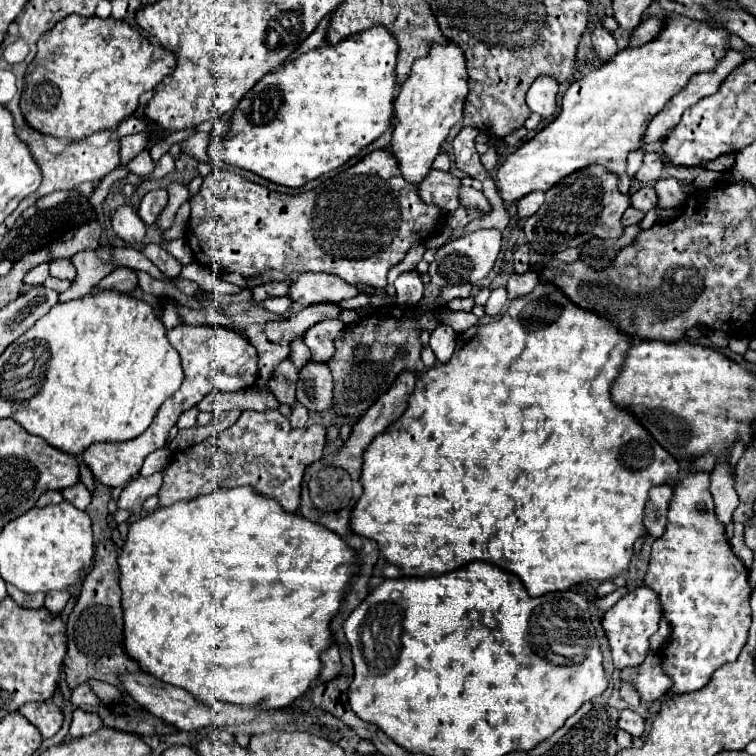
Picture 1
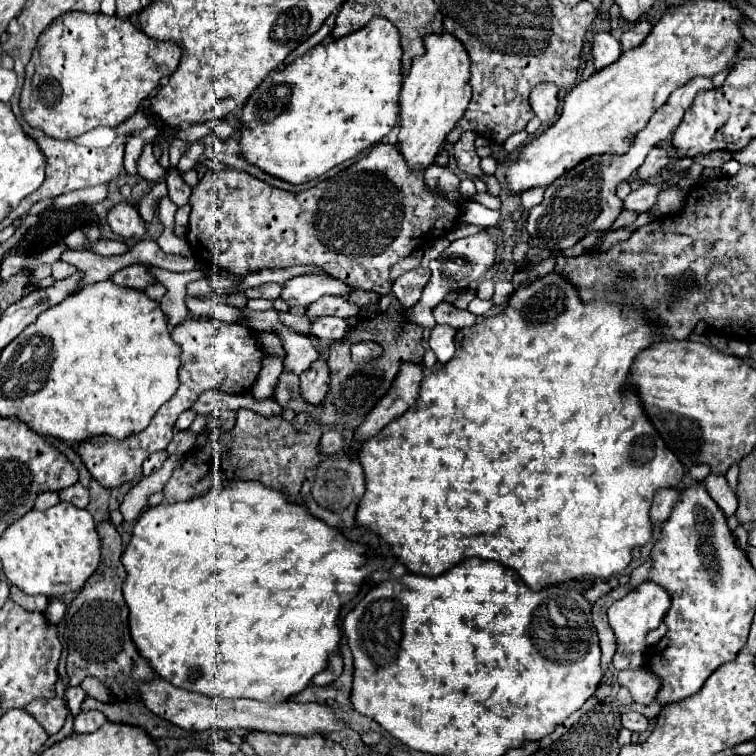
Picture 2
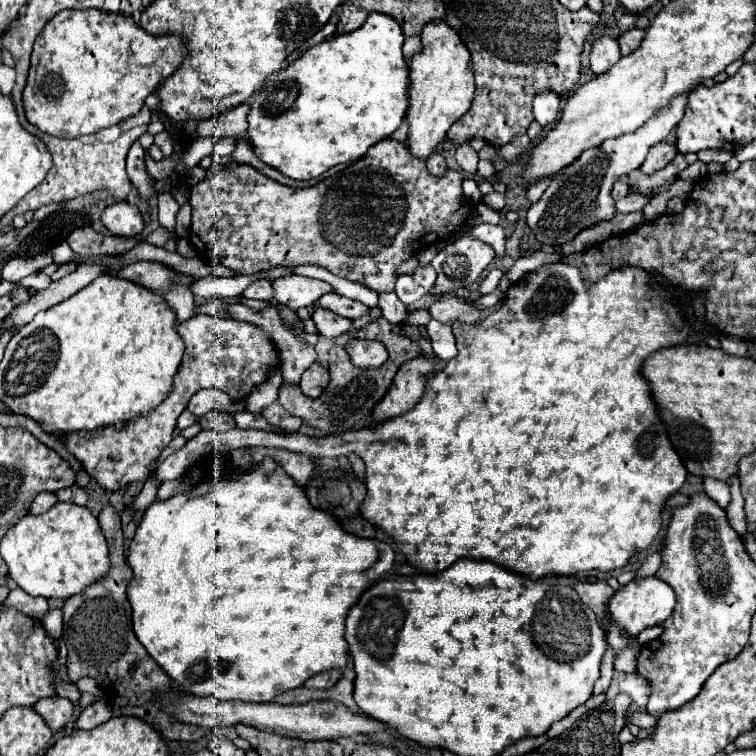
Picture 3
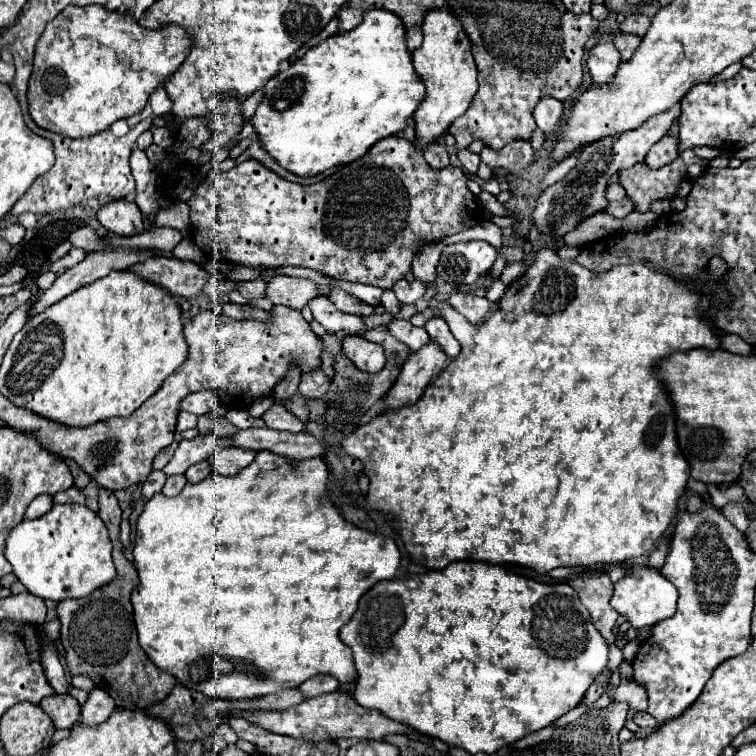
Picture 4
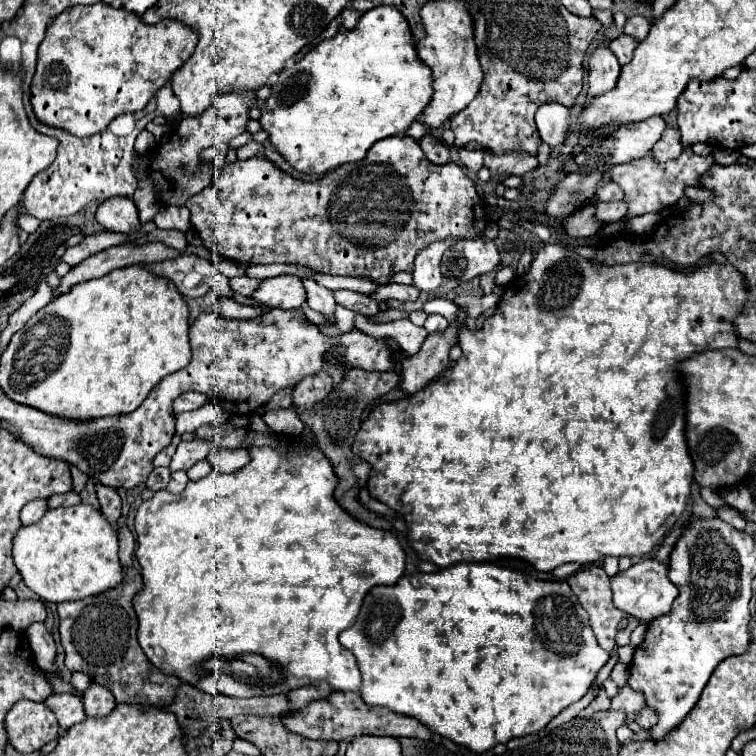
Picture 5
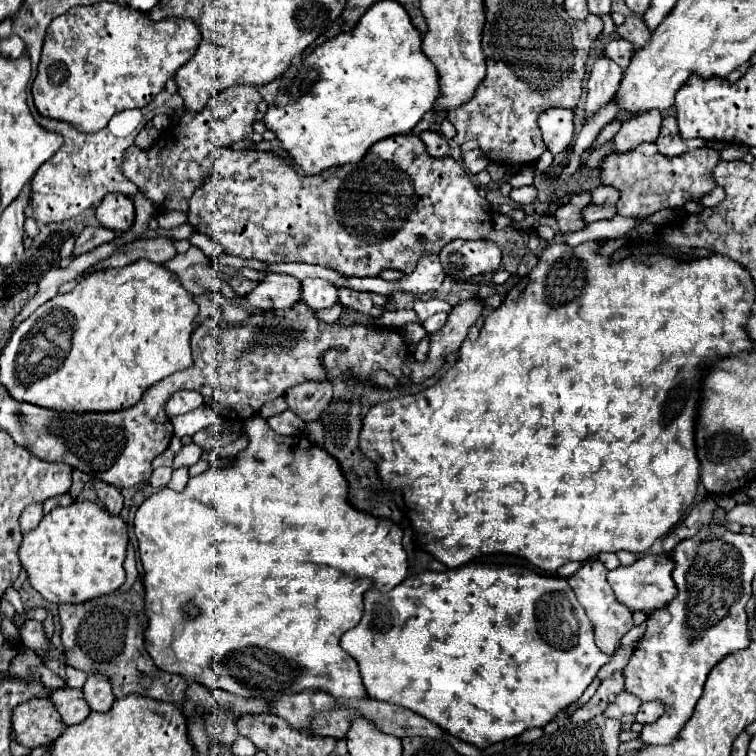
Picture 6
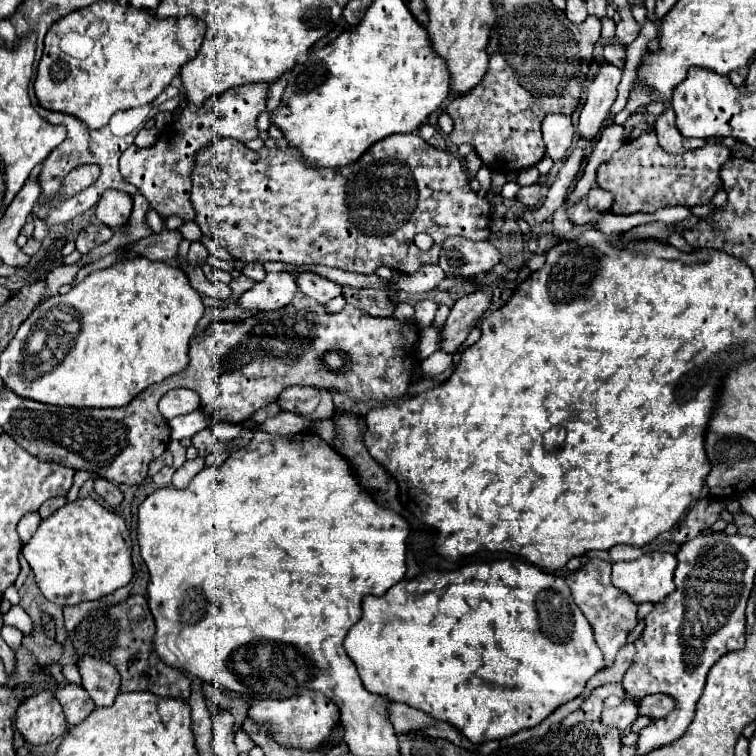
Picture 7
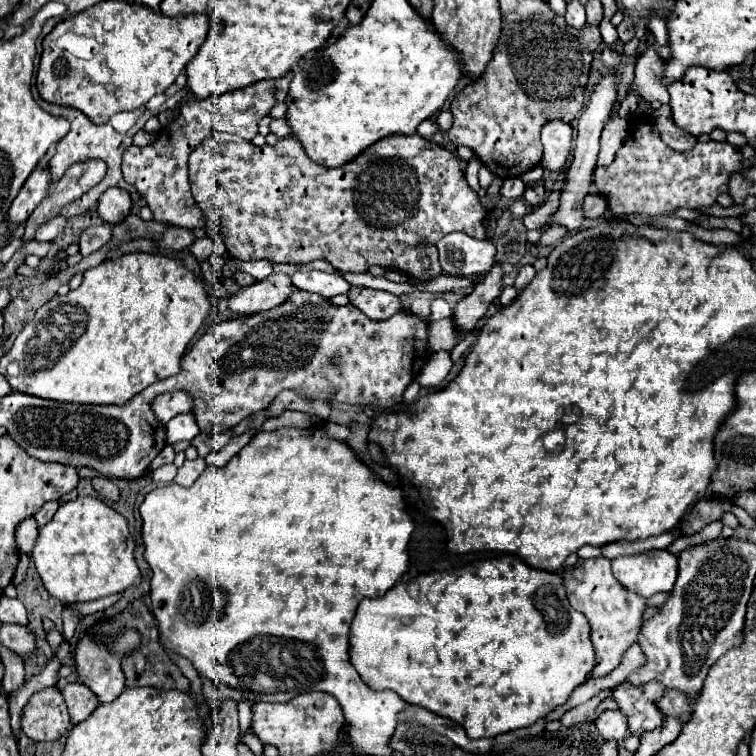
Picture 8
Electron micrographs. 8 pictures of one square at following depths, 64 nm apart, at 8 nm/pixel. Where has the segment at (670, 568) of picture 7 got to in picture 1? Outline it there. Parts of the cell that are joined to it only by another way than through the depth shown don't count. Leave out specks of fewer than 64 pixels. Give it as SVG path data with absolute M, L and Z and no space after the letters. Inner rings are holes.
M642 586L636 588L634 592L626 594L620 598L604 616L602 616L602 628L606 632L606 638L610 642L614 666L618 670L630 668L630 666L640 666L646 658L646 652L650 648L650 636L658 630L658 622L662 618L662 606L660 598L656 598L656 592Z

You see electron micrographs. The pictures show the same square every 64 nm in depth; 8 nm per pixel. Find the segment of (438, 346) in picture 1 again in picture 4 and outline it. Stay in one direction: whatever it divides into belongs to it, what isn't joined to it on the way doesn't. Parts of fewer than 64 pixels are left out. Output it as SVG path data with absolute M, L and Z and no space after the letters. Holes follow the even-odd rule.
M432 318L426 322L424 328L430 334L430 338L446 352L446 356L456 358L460 354L460 344L452 335L444 318Z

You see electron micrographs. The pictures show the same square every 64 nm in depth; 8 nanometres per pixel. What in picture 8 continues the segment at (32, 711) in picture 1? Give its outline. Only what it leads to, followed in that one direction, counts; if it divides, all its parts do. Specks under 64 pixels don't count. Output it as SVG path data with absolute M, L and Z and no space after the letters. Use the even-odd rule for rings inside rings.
M80 682L66 684L60 692L62 692L62 698L64 698L66 708L70 712L72 724L78 724L78 722L86 720L94 712L94 708L98 706L96 696Z

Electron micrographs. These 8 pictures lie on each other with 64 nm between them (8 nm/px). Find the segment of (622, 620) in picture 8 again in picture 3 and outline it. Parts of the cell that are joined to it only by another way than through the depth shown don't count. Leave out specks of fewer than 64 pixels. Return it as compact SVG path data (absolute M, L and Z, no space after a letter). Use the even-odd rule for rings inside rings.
M598 580L598 582L578 582L574 588L580 594L580 600L588 608L594 610L598 620L610 622L610 614L606 610L606 602L608 602L608 598L612 596L614 590L610 588L608 582L602 582L602 580Z

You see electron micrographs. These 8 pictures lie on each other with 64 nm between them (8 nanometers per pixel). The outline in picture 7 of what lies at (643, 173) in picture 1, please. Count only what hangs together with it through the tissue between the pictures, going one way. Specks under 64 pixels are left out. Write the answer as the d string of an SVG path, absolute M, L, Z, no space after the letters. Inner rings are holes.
M666 110L658 116L656 120L656 136L660 146L670 152L670 154L684 154L686 146L684 146L684 136L678 132L676 128L676 116L672 110Z

